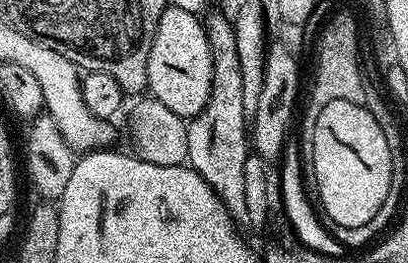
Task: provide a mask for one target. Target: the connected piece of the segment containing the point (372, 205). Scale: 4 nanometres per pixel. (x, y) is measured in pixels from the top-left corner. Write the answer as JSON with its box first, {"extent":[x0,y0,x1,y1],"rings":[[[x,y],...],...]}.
{"extent":[313,99,391,229],"rings":[[[337,99],[324,107],[314,128],[313,169],[319,189],[317,201],[323,204],[331,225],[339,229],[361,227],[381,211],[389,193],[391,155],[385,134],[366,104]]]}

